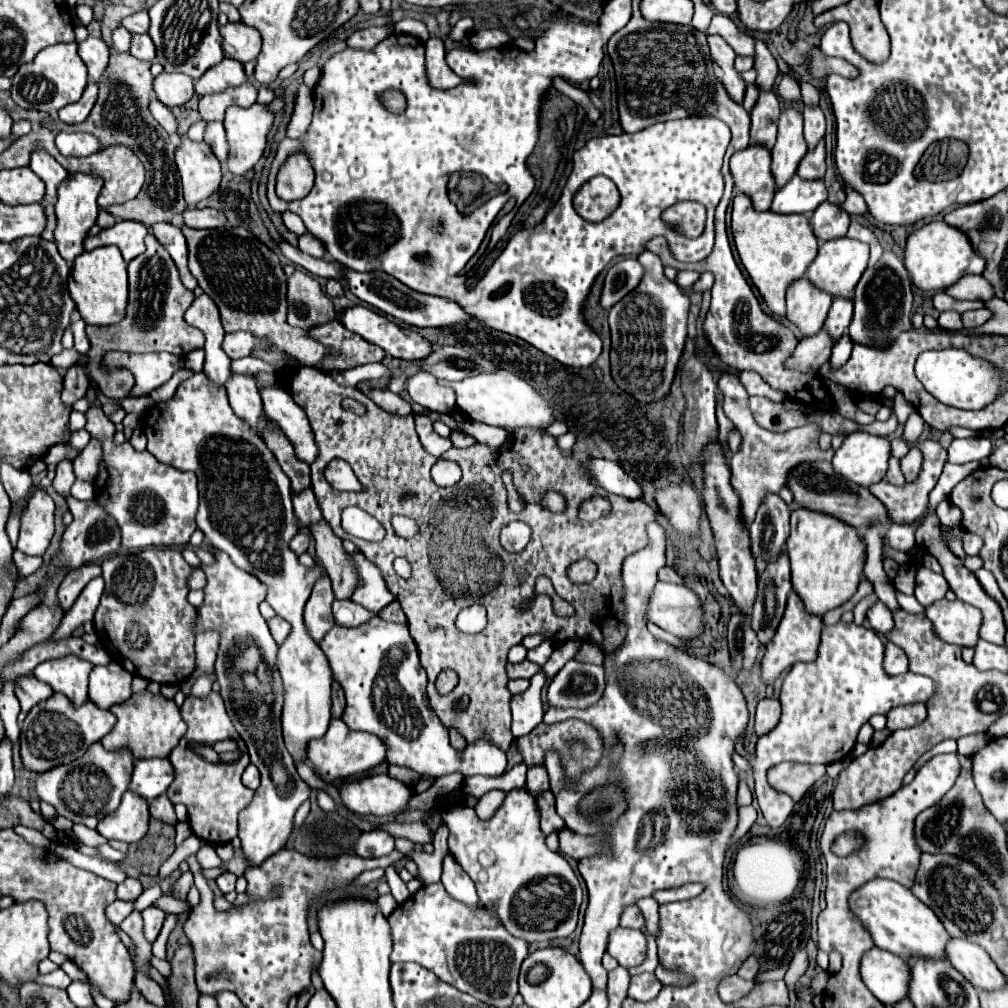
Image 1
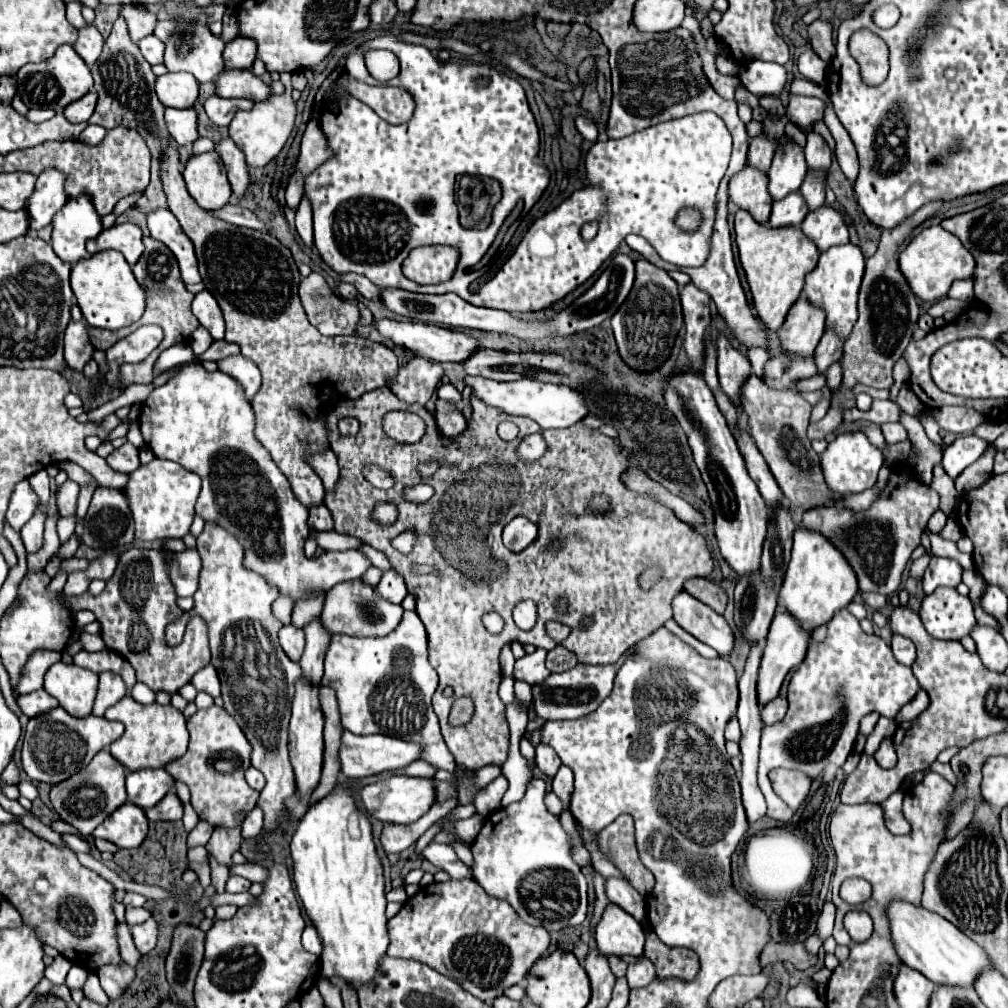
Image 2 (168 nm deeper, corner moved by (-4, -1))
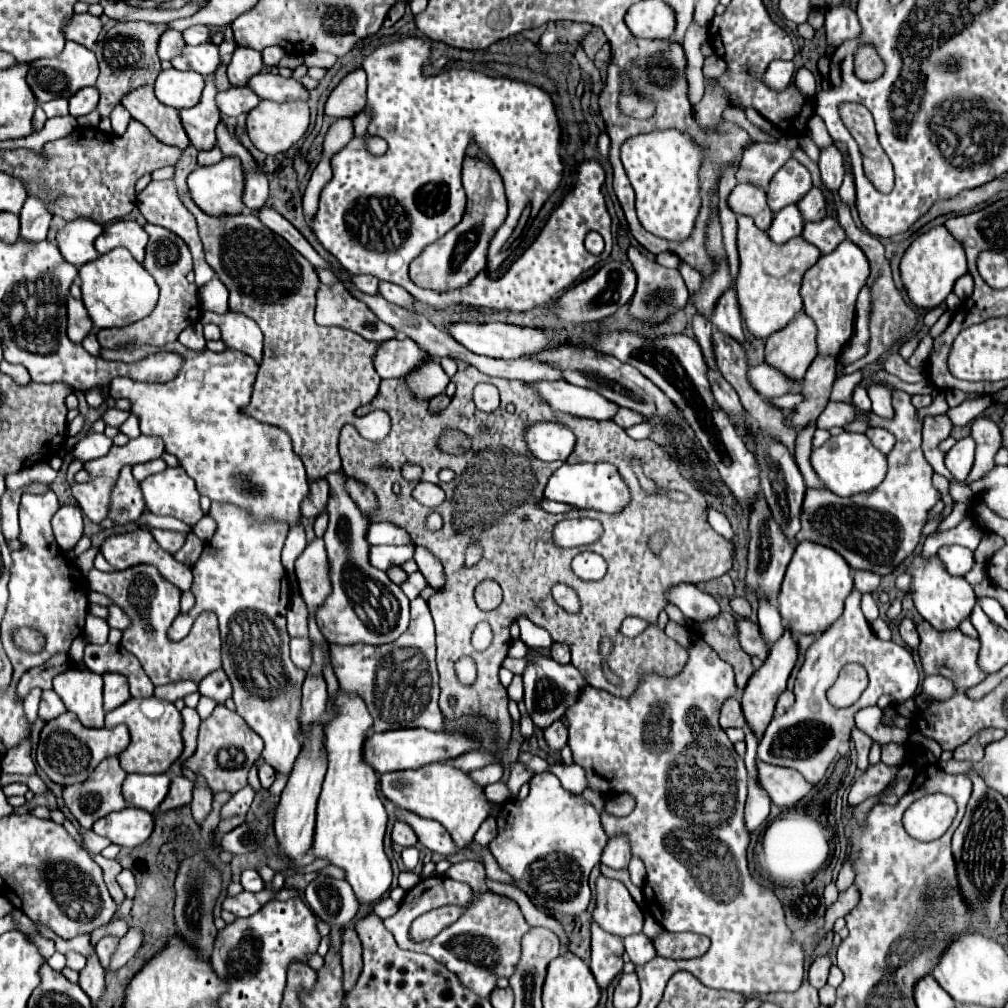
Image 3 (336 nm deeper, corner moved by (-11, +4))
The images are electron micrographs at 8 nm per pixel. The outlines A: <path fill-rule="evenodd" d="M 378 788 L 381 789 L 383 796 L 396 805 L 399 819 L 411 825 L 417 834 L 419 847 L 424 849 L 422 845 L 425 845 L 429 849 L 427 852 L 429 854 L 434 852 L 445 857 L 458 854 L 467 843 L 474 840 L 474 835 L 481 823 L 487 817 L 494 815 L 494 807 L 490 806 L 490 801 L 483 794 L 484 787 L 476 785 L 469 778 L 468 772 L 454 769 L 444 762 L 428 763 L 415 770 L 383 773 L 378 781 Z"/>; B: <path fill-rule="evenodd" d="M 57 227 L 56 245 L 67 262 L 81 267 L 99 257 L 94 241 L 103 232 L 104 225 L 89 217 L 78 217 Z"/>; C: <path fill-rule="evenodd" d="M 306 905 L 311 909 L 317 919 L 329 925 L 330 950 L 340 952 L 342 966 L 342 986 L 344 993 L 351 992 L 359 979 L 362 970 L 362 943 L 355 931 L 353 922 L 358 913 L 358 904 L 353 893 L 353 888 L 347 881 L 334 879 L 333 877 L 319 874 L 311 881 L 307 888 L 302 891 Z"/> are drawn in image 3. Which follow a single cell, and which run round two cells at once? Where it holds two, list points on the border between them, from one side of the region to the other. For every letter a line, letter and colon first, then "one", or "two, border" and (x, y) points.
A: two, border (397, 808), (436, 820), (446, 829), (452, 840), (461, 849)
B: one
C: two, border (352, 925), (342, 933), (340, 952)

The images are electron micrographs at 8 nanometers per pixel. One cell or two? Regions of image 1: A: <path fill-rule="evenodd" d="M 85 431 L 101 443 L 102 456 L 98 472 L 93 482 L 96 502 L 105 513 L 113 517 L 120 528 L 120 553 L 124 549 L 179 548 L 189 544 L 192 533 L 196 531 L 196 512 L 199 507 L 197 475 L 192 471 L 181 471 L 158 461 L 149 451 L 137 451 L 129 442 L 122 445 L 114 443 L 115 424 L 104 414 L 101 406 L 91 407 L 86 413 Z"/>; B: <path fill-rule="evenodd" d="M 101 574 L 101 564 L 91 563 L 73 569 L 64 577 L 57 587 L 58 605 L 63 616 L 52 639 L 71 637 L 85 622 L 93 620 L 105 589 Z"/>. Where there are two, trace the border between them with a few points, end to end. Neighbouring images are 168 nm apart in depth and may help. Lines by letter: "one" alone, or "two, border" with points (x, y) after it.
A: one
B: two, border (100, 576), (94, 577), (82, 589), (74, 603), (63, 614)

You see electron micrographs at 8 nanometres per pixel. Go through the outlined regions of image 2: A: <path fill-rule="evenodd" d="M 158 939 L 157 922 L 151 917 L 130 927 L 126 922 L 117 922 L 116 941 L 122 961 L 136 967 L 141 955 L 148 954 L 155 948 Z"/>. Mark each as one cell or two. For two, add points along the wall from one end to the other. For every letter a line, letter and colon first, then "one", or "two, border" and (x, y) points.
A: two, border (131, 927), (130, 934), (135, 945), (134, 948), (140, 955)

